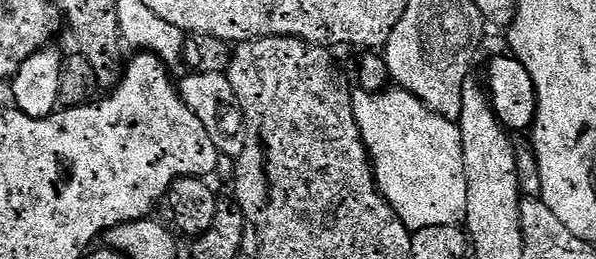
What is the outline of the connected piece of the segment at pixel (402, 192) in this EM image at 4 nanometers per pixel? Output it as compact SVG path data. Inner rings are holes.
M389 87L371 98L369 113L357 112L356 122L372 159L376 185L410 231L422 227L460 225L468 216L468 180L464 174L464 137L455 120L434 113L403 87Z

